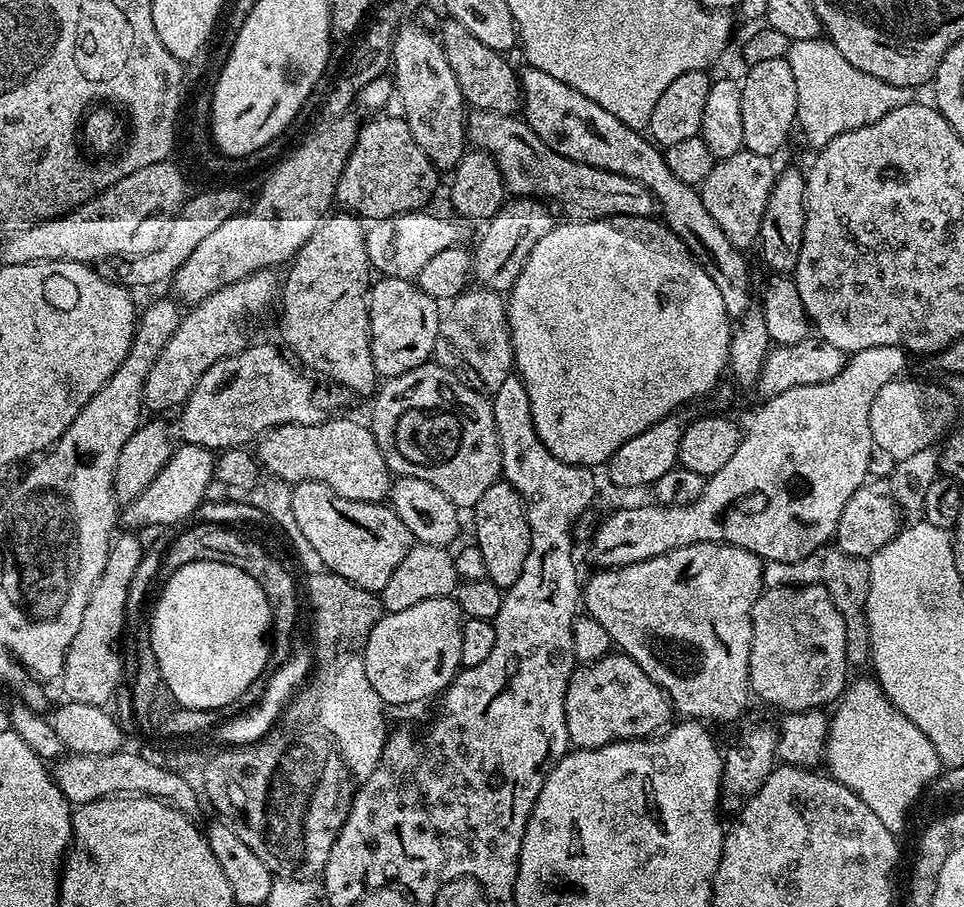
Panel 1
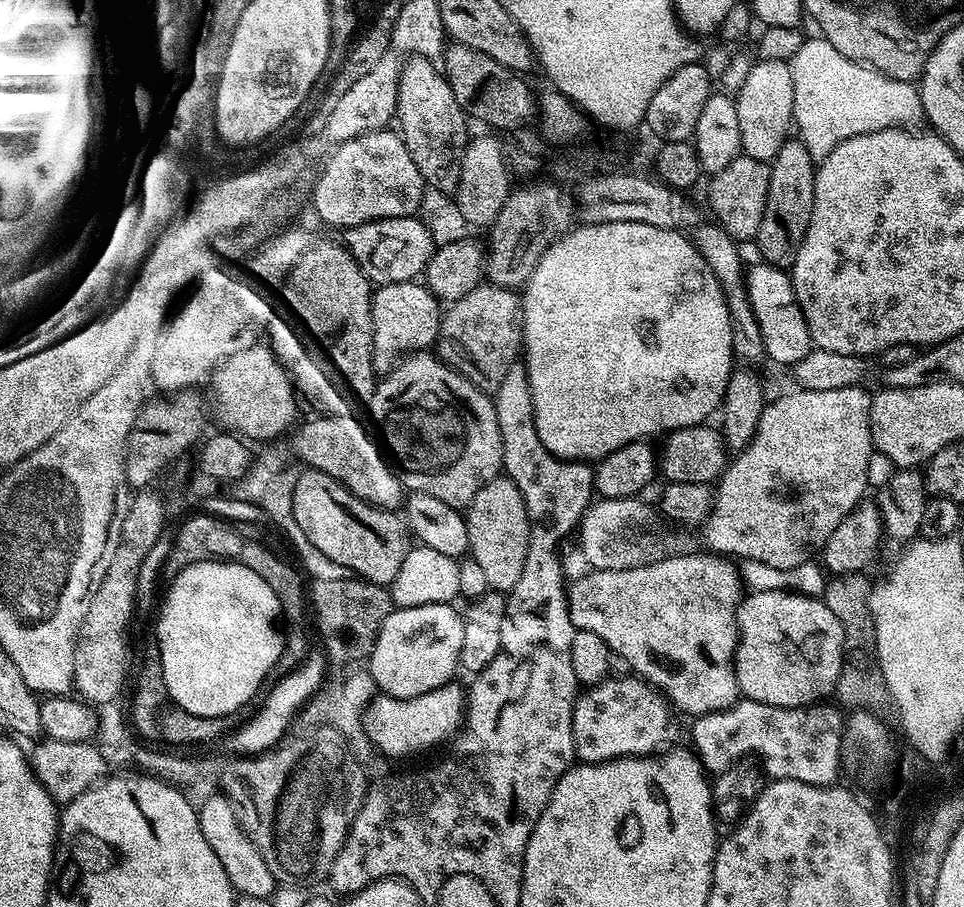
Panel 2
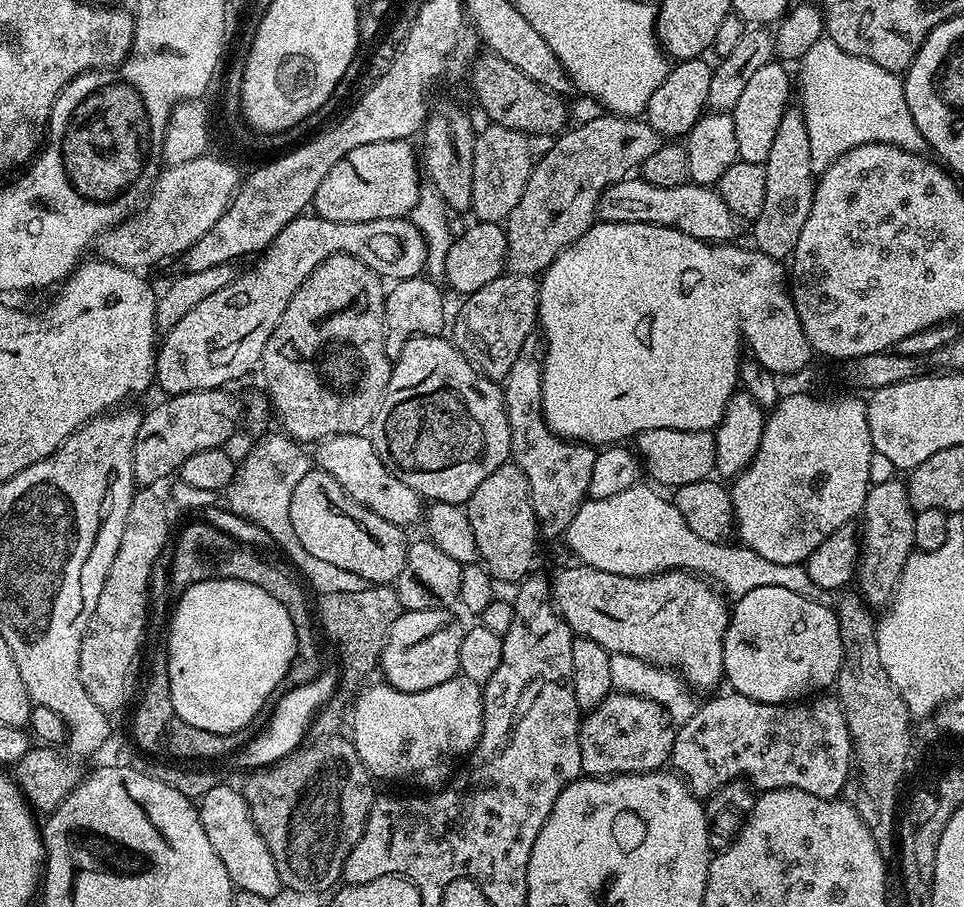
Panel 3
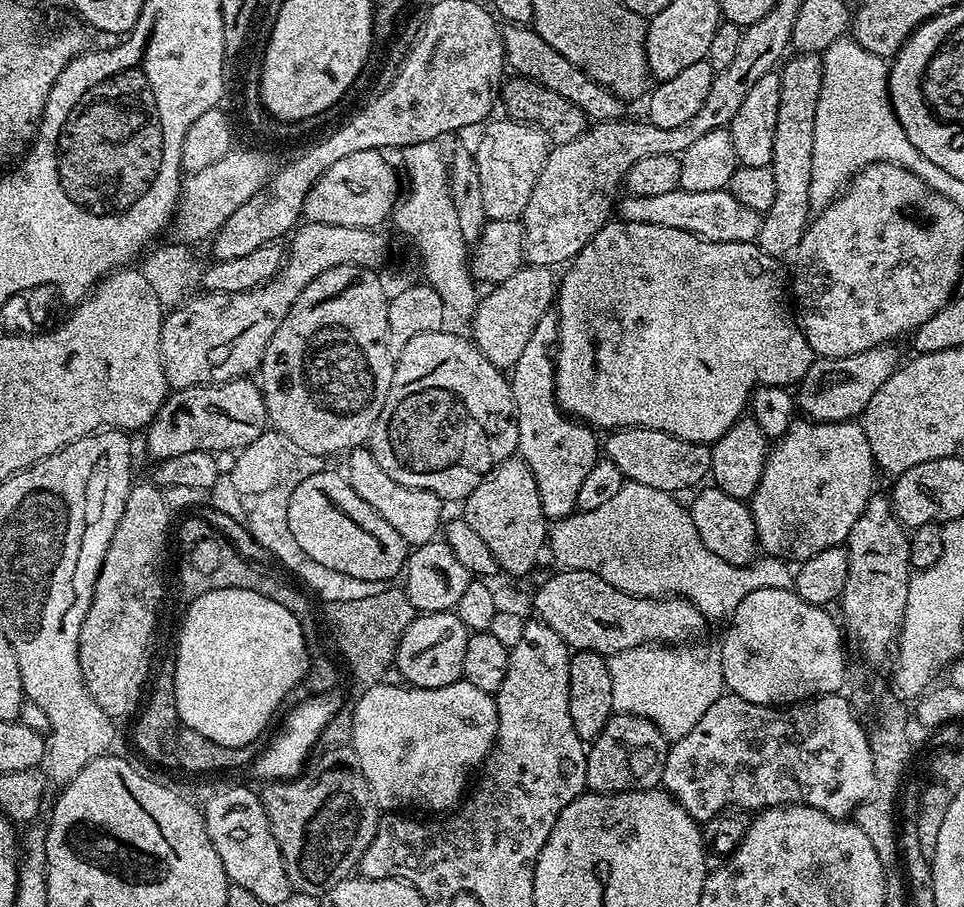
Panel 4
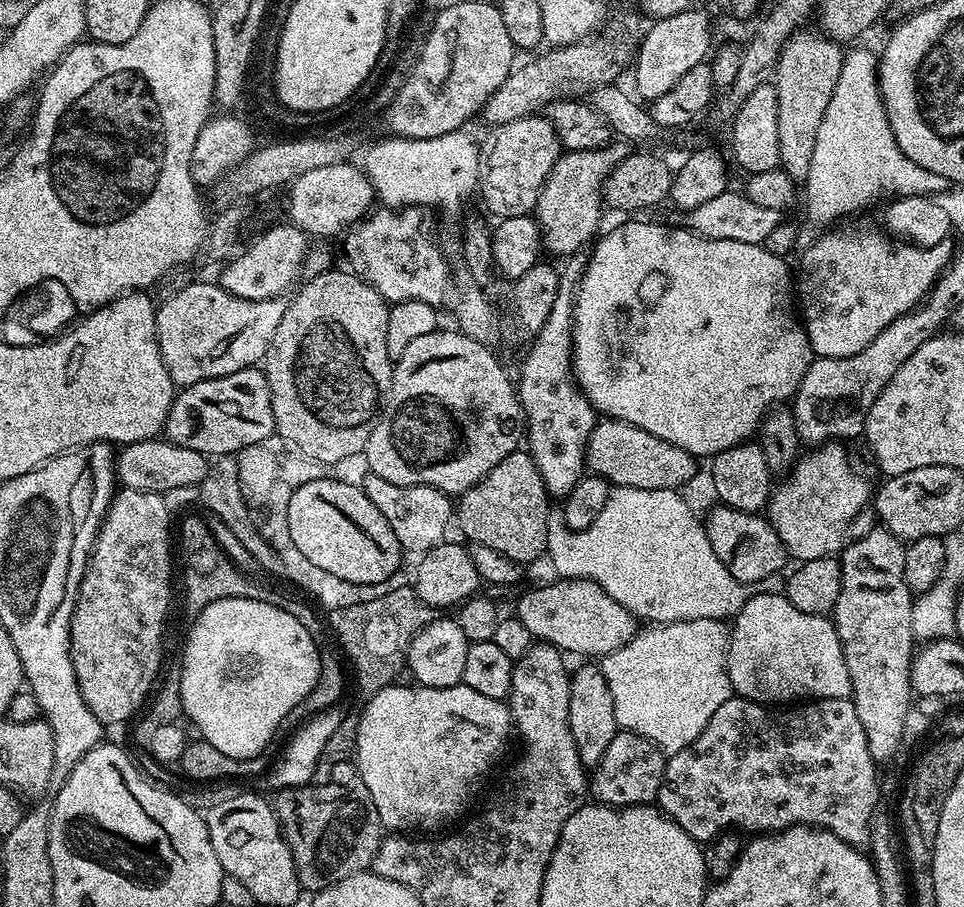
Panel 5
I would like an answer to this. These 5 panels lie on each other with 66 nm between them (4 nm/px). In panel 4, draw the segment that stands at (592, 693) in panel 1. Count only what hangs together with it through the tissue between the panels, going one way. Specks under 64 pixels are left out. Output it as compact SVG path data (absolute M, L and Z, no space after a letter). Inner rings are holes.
M613 714L596 738L587 745L586 785L594 792L646 792L659 789L664 779L664 763L669 747L668 737L662 735L658 726L654 726L654 722L641 716Z

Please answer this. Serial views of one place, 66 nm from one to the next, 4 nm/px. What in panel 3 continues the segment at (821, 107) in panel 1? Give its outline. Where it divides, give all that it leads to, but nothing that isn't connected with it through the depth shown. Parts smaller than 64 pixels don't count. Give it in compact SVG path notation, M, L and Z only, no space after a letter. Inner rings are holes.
M827 38L806 50L798 68L798 104L806 118L806 134L810 134L813 173L825 172L839 156L863 144L893 144L908 152L925 151L922 134L906 104L904 81L897 73L846 54L842 46Z

